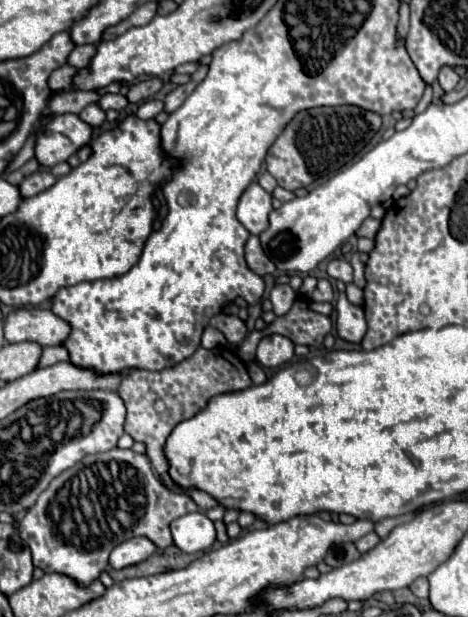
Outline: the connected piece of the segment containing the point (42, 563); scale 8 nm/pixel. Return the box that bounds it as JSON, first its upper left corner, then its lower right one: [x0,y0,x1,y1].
[19,448,197,586]

